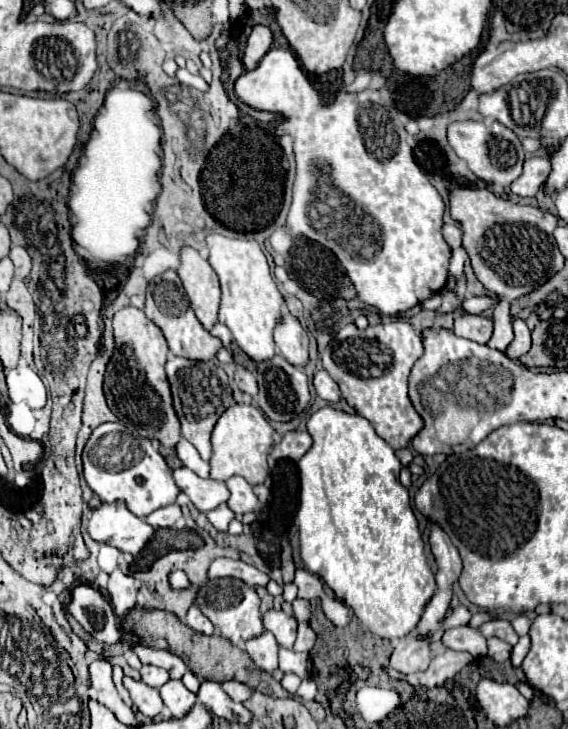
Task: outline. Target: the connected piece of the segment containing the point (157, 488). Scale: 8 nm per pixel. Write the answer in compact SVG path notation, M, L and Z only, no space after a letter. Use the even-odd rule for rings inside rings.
M122 422L100 424L90 434L82 452L82 463L84 478L100 500L124 500L138 518L146 518L150 512L172 504L180 492L162 454L148 438L142 438L134 426Z

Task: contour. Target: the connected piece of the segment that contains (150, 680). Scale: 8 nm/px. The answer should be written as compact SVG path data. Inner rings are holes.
M144 664L140 668L140 674L142 674L142 682L148 684L148 686L152 686L152 688L160 688L164 682L170 680L170 676L166 674L166 670L150 666L150 664Z

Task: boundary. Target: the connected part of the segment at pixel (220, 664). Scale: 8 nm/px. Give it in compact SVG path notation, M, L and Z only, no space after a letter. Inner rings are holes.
M134 608L130 610L130 614L126 614L126 624L128 628L132 628L138 636L142 636L142 640L154 648L164 648L170 650L172 654L176 654L178 658L182 658L186 662L186 666L198 676L198 678L210 678L214 682L224 682L224 680L238 680L248 684L250 688L262 692L262 694L272 694L272 676L268 672L262 672L262 680L260 680L260 668L254 666L254 662L250 660L250 656L240 650L238 646L234 646L232 642L226 642L226 638L222 636L206 636L206 634L198 634L194 630L190 630L190 626L182 624L176 614L166 612L166 610L142 610L142 608Z

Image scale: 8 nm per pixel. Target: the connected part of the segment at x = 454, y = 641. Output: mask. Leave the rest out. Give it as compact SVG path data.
M470 626L450 628L442 636L442 644L450 650L466 650L472 656L484 656L486 654L486 638Z

